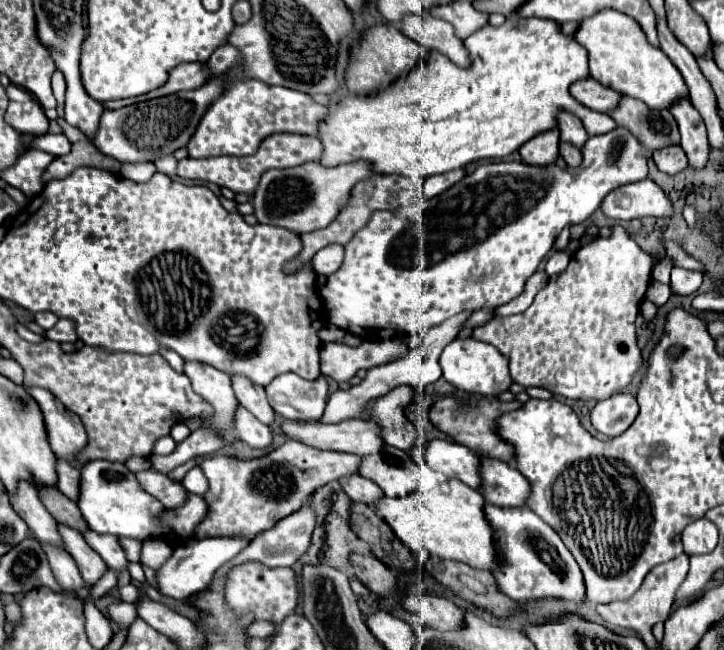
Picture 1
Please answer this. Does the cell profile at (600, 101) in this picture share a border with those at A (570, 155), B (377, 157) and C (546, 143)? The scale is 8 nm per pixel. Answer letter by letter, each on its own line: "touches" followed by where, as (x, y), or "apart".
A: apart
B: touches (580, 102)
C: apart

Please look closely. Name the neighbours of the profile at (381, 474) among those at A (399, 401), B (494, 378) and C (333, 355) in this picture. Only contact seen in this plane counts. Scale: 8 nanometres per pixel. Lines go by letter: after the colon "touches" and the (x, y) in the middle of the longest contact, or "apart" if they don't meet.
A: touches (396, 447)
B: apart
C: apart

